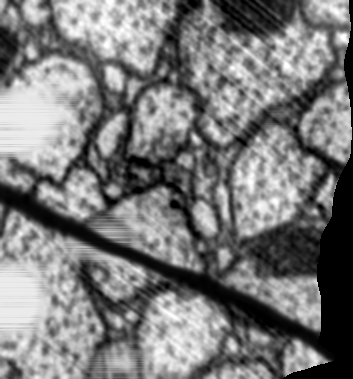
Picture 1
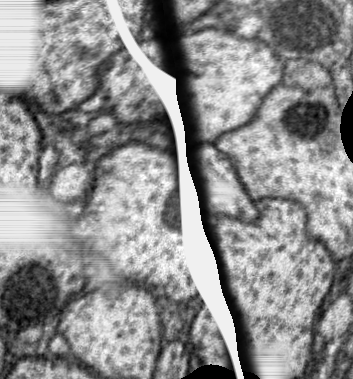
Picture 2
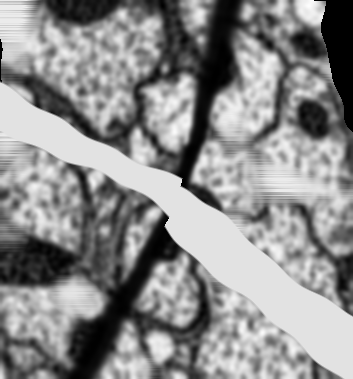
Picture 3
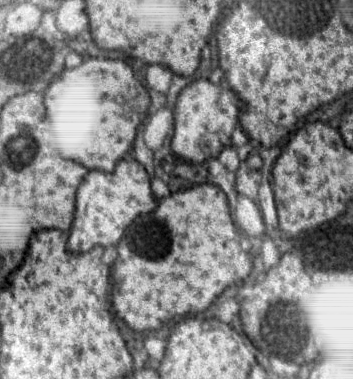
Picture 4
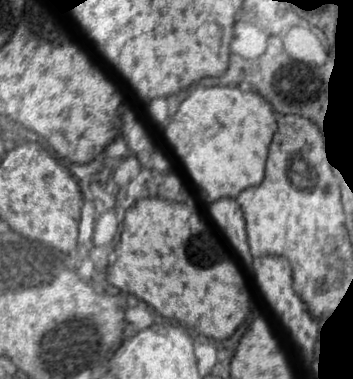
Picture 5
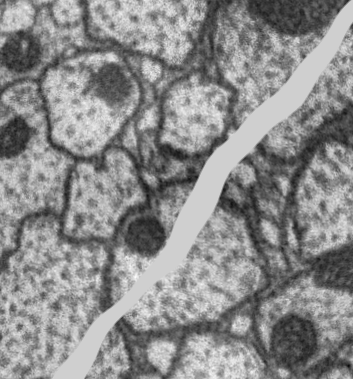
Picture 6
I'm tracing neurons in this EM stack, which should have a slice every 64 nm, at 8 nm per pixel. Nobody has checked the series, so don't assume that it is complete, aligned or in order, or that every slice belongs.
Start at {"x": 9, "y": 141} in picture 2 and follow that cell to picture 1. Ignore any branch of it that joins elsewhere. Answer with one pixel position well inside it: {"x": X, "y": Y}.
{"x": 273, "y": 179}

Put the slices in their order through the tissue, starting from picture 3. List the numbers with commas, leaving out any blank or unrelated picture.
3, 6, 5, 4, 1, 2

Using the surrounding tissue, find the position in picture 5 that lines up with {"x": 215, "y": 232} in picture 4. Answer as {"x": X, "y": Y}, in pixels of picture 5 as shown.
{"x": 140, "y": 246}

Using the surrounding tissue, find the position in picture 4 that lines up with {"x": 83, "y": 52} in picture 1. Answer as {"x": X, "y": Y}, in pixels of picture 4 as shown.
{"x": 122, "y": 57}

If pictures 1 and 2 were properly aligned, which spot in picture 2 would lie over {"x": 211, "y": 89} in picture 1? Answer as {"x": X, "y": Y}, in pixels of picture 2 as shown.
{"x": 92, "y": 50}

